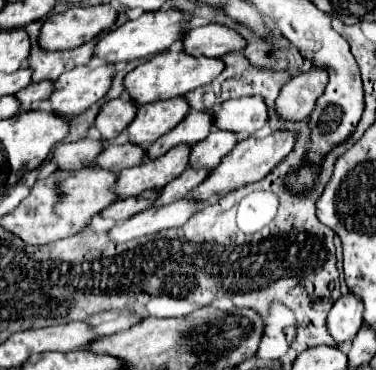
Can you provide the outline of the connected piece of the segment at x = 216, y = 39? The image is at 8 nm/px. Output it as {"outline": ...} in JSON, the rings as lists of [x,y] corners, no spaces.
{"outline":[[[205,25],[191,29],[183,37],[183,49],[195,57],[205,55],[205,57],[223,57],[229,51],[243,51],[247,45],[247,39],[233,31],[231,27],[225,25]]]}

